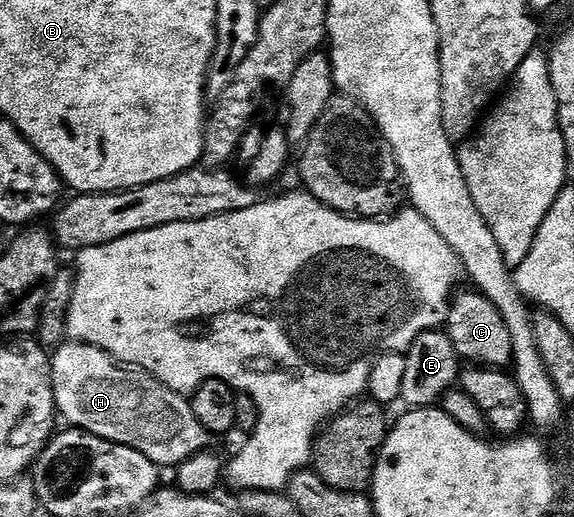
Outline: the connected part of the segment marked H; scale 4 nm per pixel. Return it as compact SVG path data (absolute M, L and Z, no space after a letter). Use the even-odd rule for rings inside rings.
M64 342L54 349L51 377L55 407L72 428L129 446L156 466L177 466L208 447L209 433L197 422L191 401L146 372L120 366L102 348Z

